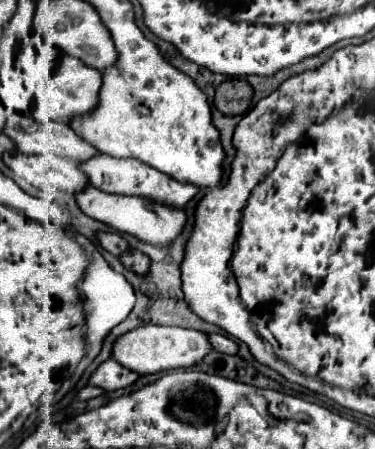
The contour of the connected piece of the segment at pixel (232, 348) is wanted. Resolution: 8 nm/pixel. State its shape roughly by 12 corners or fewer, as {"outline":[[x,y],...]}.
{"outline":[[210,335],[214,351],[238,355],[238,345],[224,335]]}

